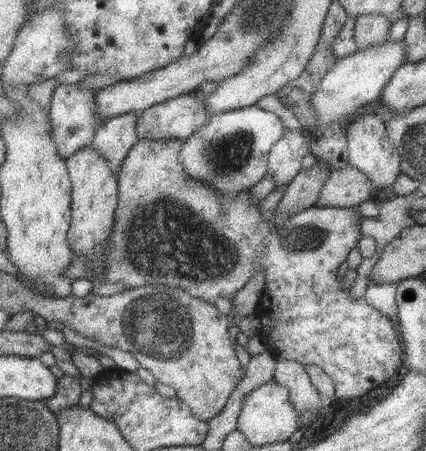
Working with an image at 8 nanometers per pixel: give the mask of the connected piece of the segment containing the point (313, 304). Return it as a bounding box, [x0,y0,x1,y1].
[62,139,402,399]

